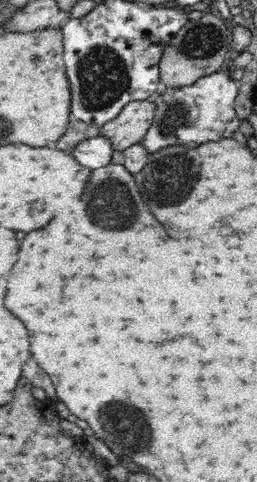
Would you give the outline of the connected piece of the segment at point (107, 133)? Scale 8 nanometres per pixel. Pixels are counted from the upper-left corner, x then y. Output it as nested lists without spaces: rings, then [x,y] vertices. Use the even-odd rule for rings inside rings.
[[[148,99],[129,102],[117,117],[99,127],[100,135],[111,142],[115,151],[123,151],[143,141],[151,127],[155,106]]]

